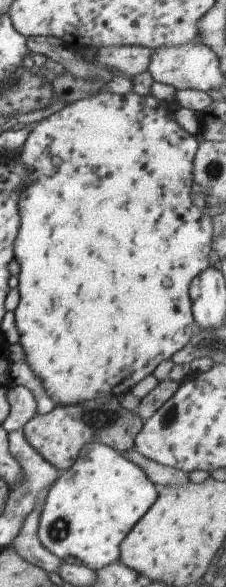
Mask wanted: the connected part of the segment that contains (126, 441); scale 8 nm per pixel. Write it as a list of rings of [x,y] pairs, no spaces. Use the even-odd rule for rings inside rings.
[[[106,395],[91,401],[79,401],[77,405],[69,407],[57,405],[43,415],[35,414],[23,425],[22,431],[25,441],[60,472],[69,469],[75,463],[81,447],[91,442],[102,443],[121,455],[129,451],[135,436],[141,431],[141,425],[137,415],[118,406],[113,395]]]

